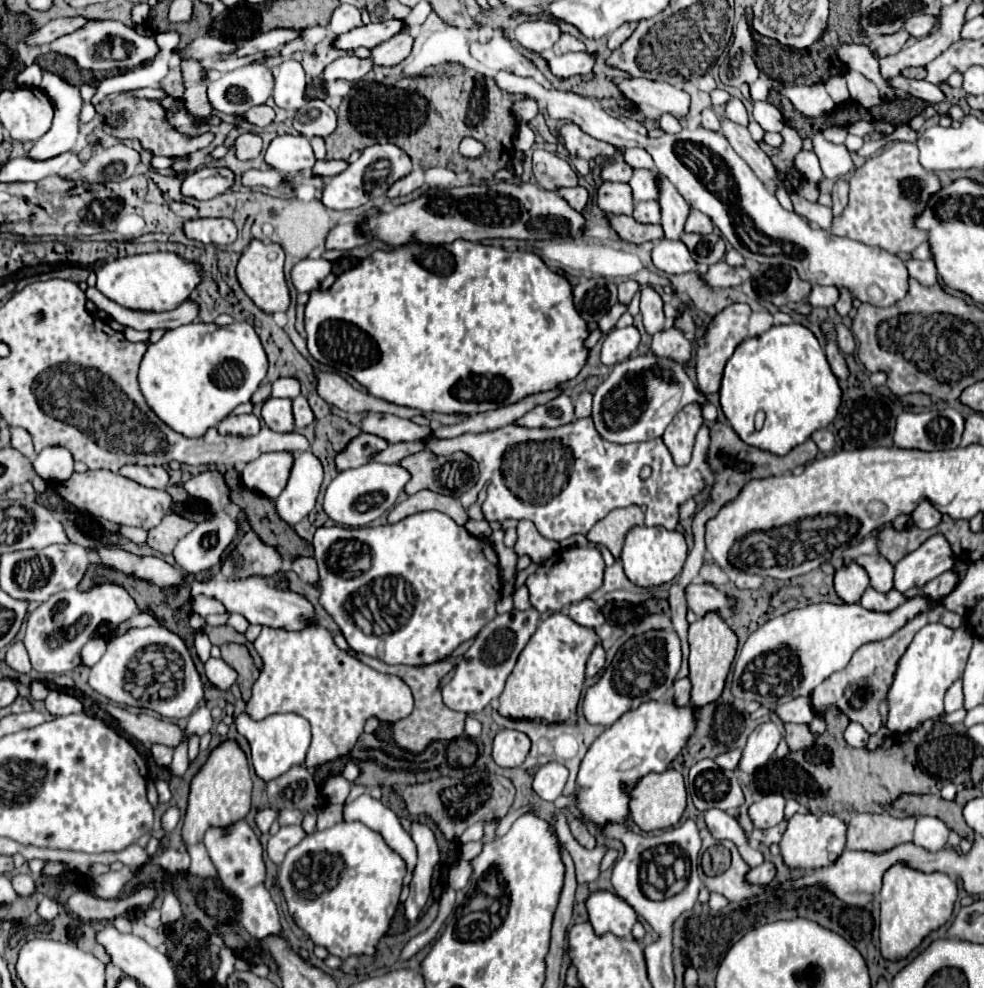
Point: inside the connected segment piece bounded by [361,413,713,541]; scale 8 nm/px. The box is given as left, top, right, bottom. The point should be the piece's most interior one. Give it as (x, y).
(564, 480)

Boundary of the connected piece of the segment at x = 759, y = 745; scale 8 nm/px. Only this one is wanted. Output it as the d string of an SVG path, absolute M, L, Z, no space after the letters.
M773 721L759 725L749 735L749 739L747 739L745 747L743 747L739 769L743 773L751 775L755 769L759 769L761 765L765 765L771 759L771 755L775 753L779 741L781 741L781 731Z

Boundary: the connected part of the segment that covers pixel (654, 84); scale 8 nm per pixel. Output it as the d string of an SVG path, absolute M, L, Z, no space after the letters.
M617 79L615 81L625 99L633 101L647 118L658 118L660 113L683 117L689 111L689 95L669 83L651 79Z

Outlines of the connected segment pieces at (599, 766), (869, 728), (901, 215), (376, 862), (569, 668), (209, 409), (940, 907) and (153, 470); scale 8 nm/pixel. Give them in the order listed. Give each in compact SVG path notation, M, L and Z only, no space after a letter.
M669 695L665 701L649 701L641 703L641 707L627 711L607 727L589 747L585 753L581 765L579 765L579 775L577 775L577 809L581 811L581 817L585 821L591 821L595 827L605 827L605 823L625 823L629 819L629 791L639 783L641 777L647 773L661 773L665 771L671 761L681 753L685 743L689 741L689 735L693 735L697 727L697 707L677 707L675 699Z
M937 605L933 611L929 613L921 613L917 615L913 621L909 621L901 631L897 631L895 635L891 635L889 639L883 641L873 641L873 643L865 643L865 647L859 647L853 653L853 659L849 661L849 665L843 671L833 673L829 679L825 679L819 687L815 687L811 701L813 701L813 709L817 713L821 713L825 707L835 705L837 709L841 709L851 721L857 721L865 727L865 731L869 735L875 735L881 729L881 715L877 711L877 707L881 705L883 697L887 695L887 689L893 681L893 673L897 667L897 661L901 659L901 655L905 653L907 645L911 643L913 635L927 623L931 621L941 621L947 627L961 627L961 615L947 611L945 607Z
M893 143L891 147L883 149L879 155L865 161L863 167L855 169L851 175L851 191L849 191L849 205L845 207L843 215L833 219L833 233L861 241L871 247L881 247L893 255L911 253L917 245L921 245L927 235L913 227L913 217L919 213L917 199L909 197L901 189L901 181L917 181L921 191L935 191L939 179L923 169L917 161L917 145L915 143Z
M341 821L331 829L307 835L287 853L279 871L279 887L297 927L301 927L315 945L321 945L331 955L345 959L351 955L375 955L399 905L403 877L405 861L385 845L379 833L371 831L363 823Z
M553 613L543 619L525 651L521 651L513 673L499 697L499 713L511 719L529 719L539 723L575 723L575 709L579 703L585 663L599 637L593 629L577 625L563 613Z
M189 323L169 329L157 343L149 343L141 359L137 381L145 401L165 425L185 437L201 437L209 427L223 421L237 405L247 403L265 373L267 355L249 323L231 323L225 327L217 327L215 323Z
M895 863L883 875L881 885L881 953L885 959L901 959L913 951L931 929L941 927L953 913L957 885L945 873L923 873L905 863Z
M125 465L119 469L119 475L155 489L165 489L169 483L169 475L163 467L143 467L143 465Z

